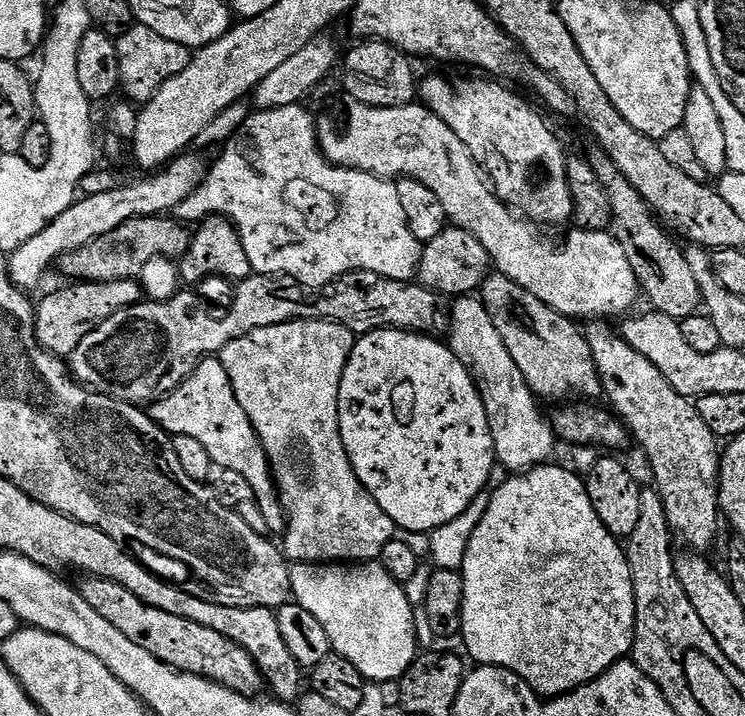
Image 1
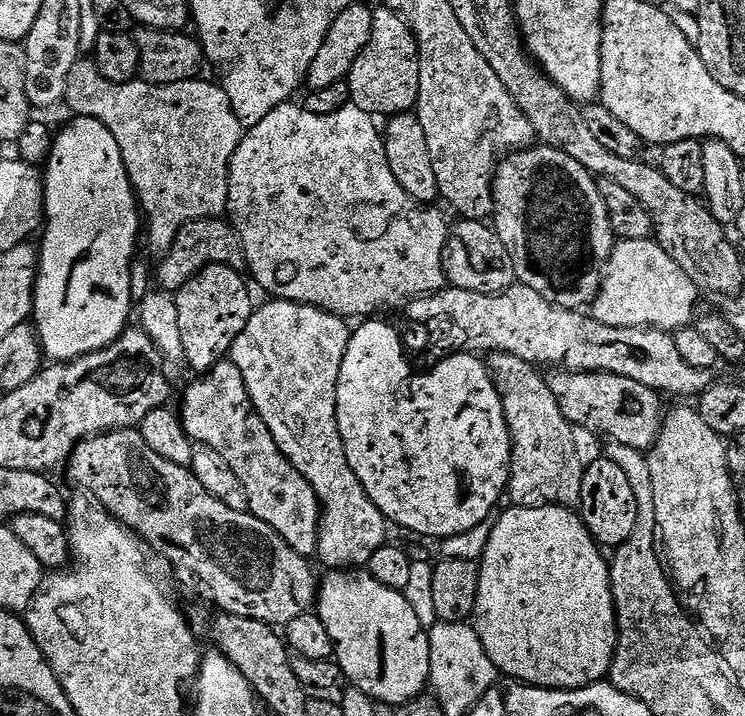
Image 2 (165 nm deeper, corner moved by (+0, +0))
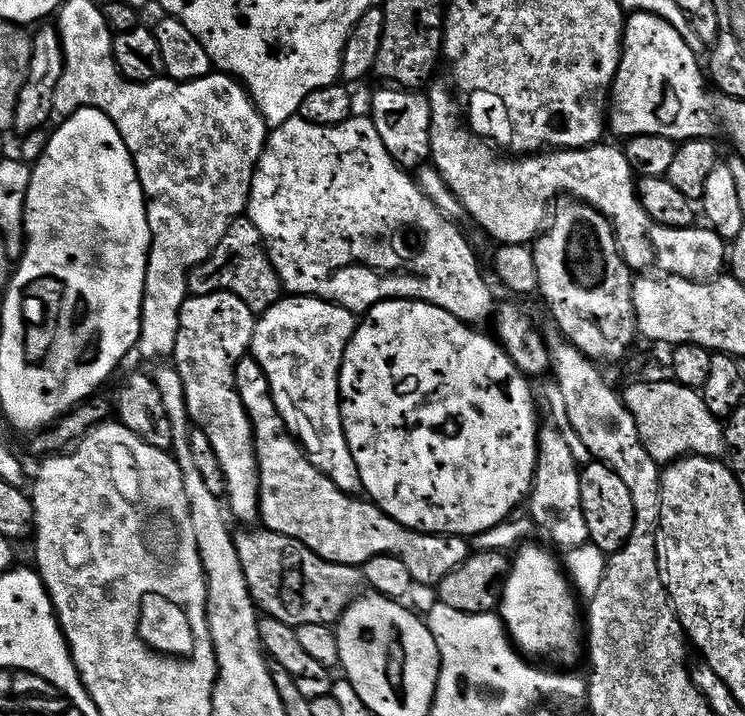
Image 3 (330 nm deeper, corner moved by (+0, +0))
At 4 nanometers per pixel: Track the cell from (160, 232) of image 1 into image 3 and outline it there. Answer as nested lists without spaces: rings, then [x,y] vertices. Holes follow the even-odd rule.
[[[237,218],[228,225],[228,233],[212,251],[212,257],[188,274],[188,290],[193,296],[211,292],[232,292],[257,314],[270,310],[282,299],[282,285],[260,238],[260,231],[247,218]]]

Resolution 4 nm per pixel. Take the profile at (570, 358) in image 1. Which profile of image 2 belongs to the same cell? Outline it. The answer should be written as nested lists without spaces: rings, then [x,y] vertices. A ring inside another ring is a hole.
[[[556,370],[551,375],[547,377],[550,394],[554,394],[562,414],[577,429],[585,428],[588,432],[609,436],[609,441],[643,453],[647,453],[656,443],[666,415],[666,404],[660,401],[663,400],[661,393],[650,386],[642,386],[642,382],[634,382],[634,378],[622,378],[622,374],[573,374]]]

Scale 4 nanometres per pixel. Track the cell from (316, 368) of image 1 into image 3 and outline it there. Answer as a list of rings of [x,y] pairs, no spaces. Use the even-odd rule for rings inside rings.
[[[285,295],[270,310],[259,313],[251,356],[262,366],[262,374],[270,382],[270,390],[274,398],[274,406],[278,406],[278,414],[282,414],[284,424],[289,432],[300,441],[300,447],[307,452],[310,462],[318,470],[322,470],[343,492],[359,493],[362,489],[362,478],[358,474],[358,462],[354,462],[354,454],[350,454],[350,446],[346,442],[346,434],[342,426],[340,413],[340,367],[348,349],[348,343],[356,333],[357,317],[341,304],[332,304],[328,300],[320,300],[317,296]]]

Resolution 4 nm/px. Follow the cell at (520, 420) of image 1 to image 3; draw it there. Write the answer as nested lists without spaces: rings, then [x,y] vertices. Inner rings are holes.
[[[541,427],[538,450],[540,453],[536,459],[536,473],[528,504],[532,522],[562,546],[561,549],[567,550],[589,543],[589,527],[586,526],[580,493],[581,461],[576,461],[567,438],[556,428]]]

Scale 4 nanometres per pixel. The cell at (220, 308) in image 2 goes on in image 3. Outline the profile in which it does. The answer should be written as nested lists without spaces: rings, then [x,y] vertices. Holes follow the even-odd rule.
[[[211,292],[205,296],[189,295],[180,311],[180,329],[174,353],[174,367],[179,372],[182,386],[186,390],[189,421],[198,431],[206,434],[206,438],[210,438],[210,446],[214,446],[214,454],[222,466],[227,511],[231,515],[233,512],[244,526],[255,525],[260,520],[260,471],[256,461],[252,423],[236,389],[236,367],[242,357],[249,355],[257,319],[257,313],[252,312],[250,306],[246,306],[246,302],[242,302],[242,298],[232,292]]]

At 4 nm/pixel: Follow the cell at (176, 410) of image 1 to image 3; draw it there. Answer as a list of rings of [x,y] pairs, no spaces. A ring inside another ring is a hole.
[[[251,354],[238,362],[236,389],[252,423],[260,471],[260,520],[269,532],[286,534],[286,538],[302,542],[302,546],[318,554],[318,558],[335,564],[363,566],[375,556],[393,556],[410,570],[410,578],[416,586],[439,586],[450,570],[458,570],[458,566],[466,562],[470,544],[465,537],[415,532],[390,518],[367,499],[343,492],[330,482],[325,472],[315,468],[307,452],[300,447],[300,441],[285,426],[282,414],[278,414],[270,382]]]

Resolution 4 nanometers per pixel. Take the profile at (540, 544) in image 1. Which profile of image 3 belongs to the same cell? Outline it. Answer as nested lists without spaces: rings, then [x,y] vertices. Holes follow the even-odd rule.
[[[525,542],[515,549],[514,555],[510,560],[510,567],[508,570],[508,577],[504,583],[504,589],[500,595],[500,603],[498,605],[498,615],[501,620],[504,622],[504,629],[508,632],[508,638],[516,645],[517,649],[525,657],[536,658],[532,656],[564,656],[564,660],[568,664],[572,664],[576,659],[581,659],[582,656],[582,608],[576,605],[576,600],[578,601],[577,593],[574,591],[573,585],[570,583],[569,577],[566,575],[561,561],[556,560],[556,556],[548,548],[543,548],[540,544],[532,544],[533,542]]]

